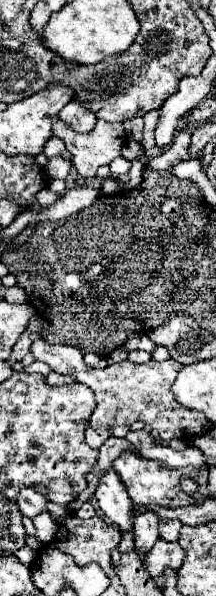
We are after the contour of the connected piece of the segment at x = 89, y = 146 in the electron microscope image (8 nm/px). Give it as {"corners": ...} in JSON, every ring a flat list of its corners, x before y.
{"corners":[[101,119,91,133,77,133,69,129,69,125,61,125,61,121,53,131,59,139,63,139,69,153,73,155,71,163,85,179,97,177,97,169,119,157,123,143,127,143,123,123,107,123]]}

